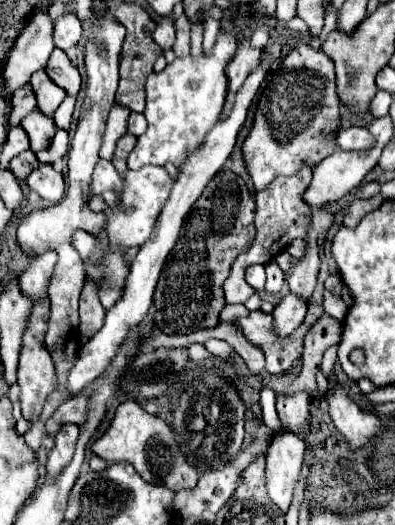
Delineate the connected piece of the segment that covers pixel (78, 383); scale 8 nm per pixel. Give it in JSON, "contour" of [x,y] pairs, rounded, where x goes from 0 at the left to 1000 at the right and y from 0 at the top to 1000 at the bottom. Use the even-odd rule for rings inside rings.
{"contour":[[[714,65],[694,69],[684,76],[684,84],[668,91],[668,103],[663,103],[663,114],[653,122],[653,130],[643,137],[633,137],[633,145],[623,149],[623,156],[613,160],[613,168],[603,171],[597,179],[597,190],[587,198],[587,210],[582,217],[567,225],[557,221],[552,232],[542,236],[542,244],[522,255],[522,267],[461,309],[456,324],[451,324],[451,335],[441,343],[441,354],[435,354],[435,366],[425,373],[425,385],[420,392],[410,396],[400,419],[395,419],[395,430],[390,430],[390,442],[380,446],[380,457],[370,457],[370,465],[359,465],[349,488],[339,491],[334,499],[334,510],[329,510],[329,522],[324,522],[324,533],[319,533],[319,549],[314,549],[314,564],[299,571],[299,579],[289,579],[273,594],[268,594],[268,610],[263,610],[263,621],[253,632],[243,632],[228,651],[218,659],[203,663],[197,670],[197,686],[187,690],[187,697],[177,701],[177,712],[172,712],[172,735],[167,743],[177,747],[177,754],[197,754],[223,731],[233,731],[278,693],[278,686],[289,682],[294,674],[294,663],[314,651],[324,629],[334,621],[349,621],[380,579],[385,579],[385,560],[390,560],[390,549],[395,549],[395,537],[400,537],[400,526],[405,526],[405,514],[415,507],[415,495],[420,488],[430,484],[430,476],[441,472],[446,457],[453,453],[456,438],[471,419],[471,411],[478,411],[481,400],[486,400],[486,389],[501,381],[501,373],[511,370],[511,362],[522,358],[522,350],[532,347],[532,339],[542,339],[542,331],[567,316],[567,309],[582,301],[587,286],[592,286],[592,274],[597,274],[597,259],[613,244],[613,236],[623,232],[623,221],[628,221],[628,210],[633,210],[633,198],[638,190],[648,187],[648,175],[658,168],[658,160],[668,156],[673,141],[684,137],[689,122],[699,114],[709,114],[709,99],[714,99],[714,88],[719,88],[724,72]]]}

